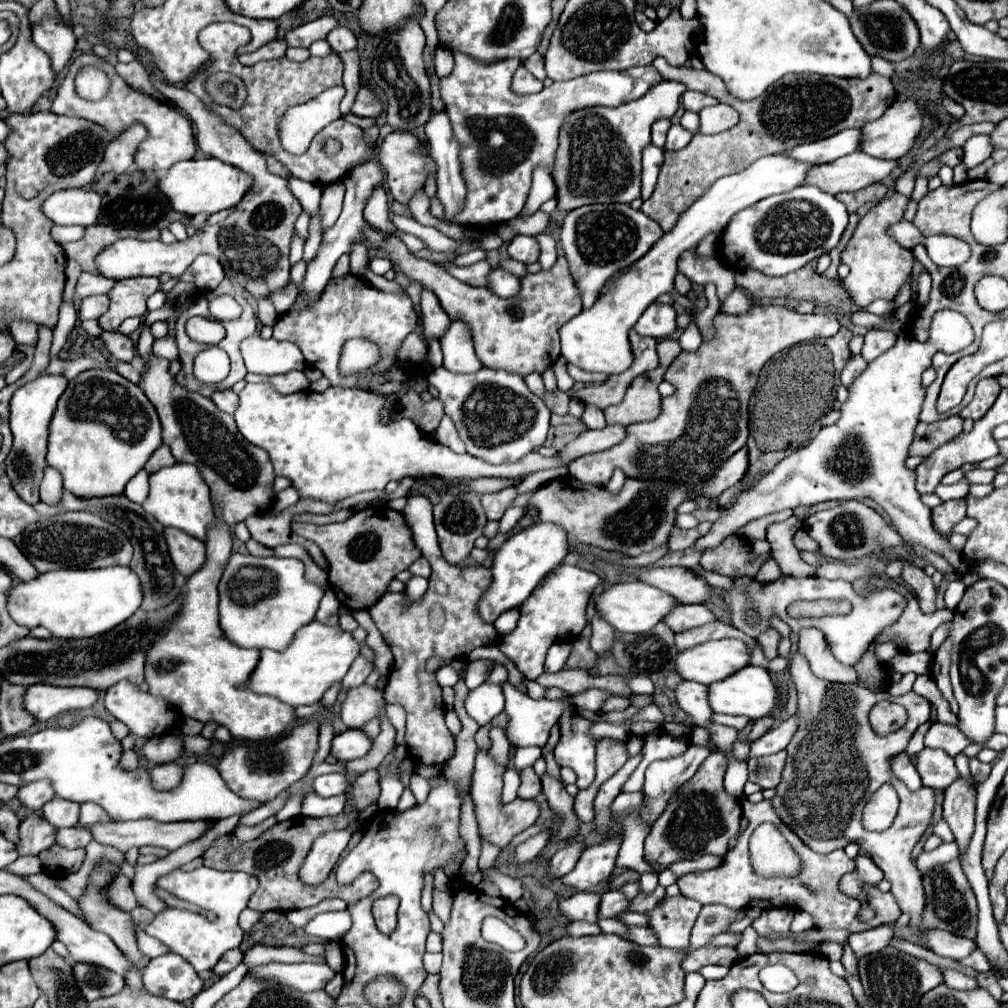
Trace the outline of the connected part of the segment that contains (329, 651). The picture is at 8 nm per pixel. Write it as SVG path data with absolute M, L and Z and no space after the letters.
M312 621L308 625L304 625L300 631L296 631L294 639L290 641L290 645L282 651L274 651L274 649L260 649L260 661L256 665L256 669L250 673L244 689L256 693L256 695L270 695L280 699L286 705L298 707L298 705L314 705L316 701L322 699L324 691L336 683L342 681L342 677L346 675L350 663L356 659L358 655L358 643L352 639L352 633L342 631L340 627L328 627L322 625L318 621Z

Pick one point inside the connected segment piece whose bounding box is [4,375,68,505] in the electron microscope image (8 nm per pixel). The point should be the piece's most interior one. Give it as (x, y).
(31, 409)

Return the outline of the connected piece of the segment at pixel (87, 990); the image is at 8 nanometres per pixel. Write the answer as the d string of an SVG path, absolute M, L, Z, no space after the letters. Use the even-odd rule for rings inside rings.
M72 963L76 985L88 1003L98 997L116 995L124 989L124 977L92 963Z

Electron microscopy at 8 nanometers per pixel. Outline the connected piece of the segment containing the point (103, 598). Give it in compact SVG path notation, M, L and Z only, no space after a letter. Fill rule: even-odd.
M106 567L106 569L58 569L38 575L32 581L22 581L14 585L8 593L8 613L10 617L28 629L38 625L46 627L56 639L86 639L104 635L116 625L124 623L140 607L140 581L130 567Z

